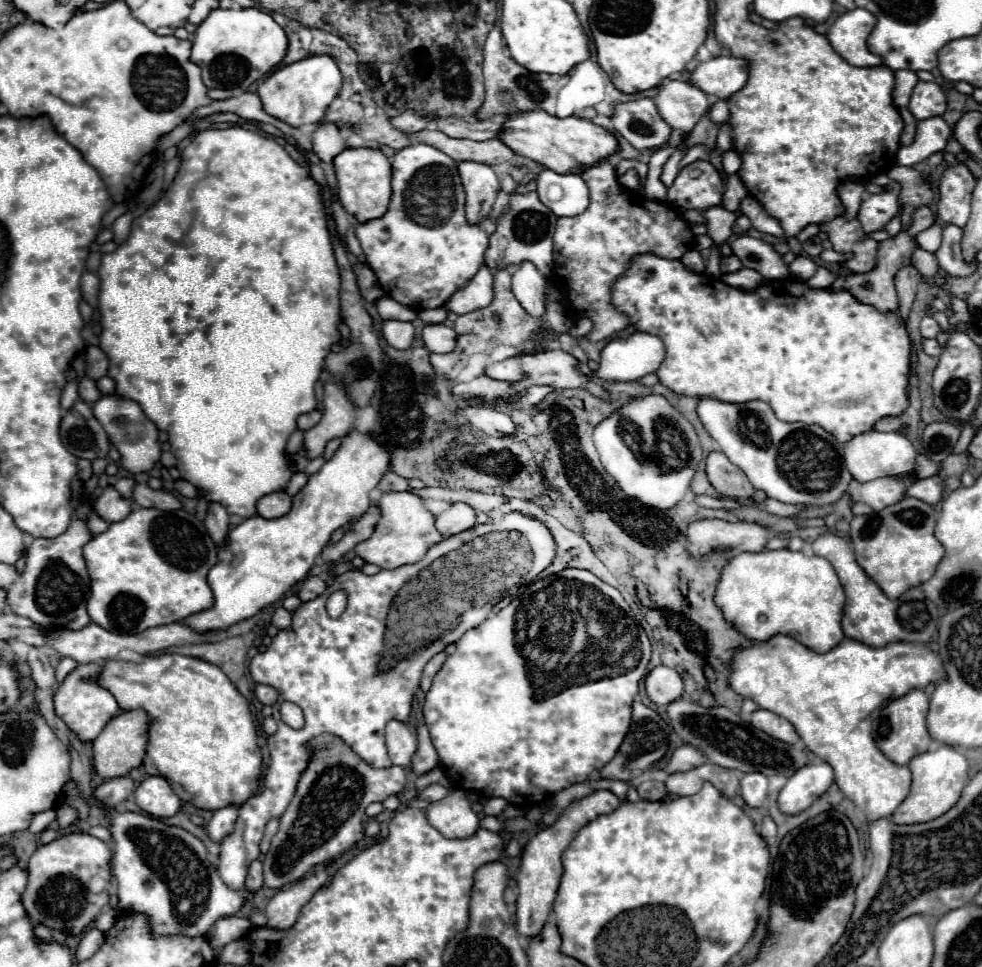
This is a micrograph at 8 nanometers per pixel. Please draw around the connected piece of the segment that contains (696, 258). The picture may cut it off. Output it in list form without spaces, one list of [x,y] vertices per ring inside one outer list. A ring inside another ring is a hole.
[[[695,249],[687,251],[687,255],[683,255],[683,257],[681,257],[681,261],[683,261],[683,265],[685,265],[685,267],[689,267],[689,269],[691,269],[691,271],[695,271],[695,273],[703,273],[703,271],[705,271],[705,261],[703,261],[701,253],[699,253],[699,251],[695,251]]]

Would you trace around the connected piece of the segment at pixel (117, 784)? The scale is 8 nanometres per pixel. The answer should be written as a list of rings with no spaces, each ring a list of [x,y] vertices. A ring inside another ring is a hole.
[[[115,777],[115,779],[103,781],[93,791],[93,795],[95,795],[95,799],[105,801],[105,807],[117,807],[133,793],[133,789],[135,789],[135,785],[129,777]]]

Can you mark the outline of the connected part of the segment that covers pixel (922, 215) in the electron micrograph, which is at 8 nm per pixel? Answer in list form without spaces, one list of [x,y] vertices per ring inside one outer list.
[[[921,205],[921,207],[915,209],[915,213],[913,213],[913,217],[911,217],[911,223],[909,223],[909,227],[907,227],[907,233],[909,233],[911,239],[915,241],[915,237],[917,237],[921,231],[925,231],[925,229],[929,229],[929,227],[933,225],[933,221],[935,221],[935,217],[933,217],[931,207]]]

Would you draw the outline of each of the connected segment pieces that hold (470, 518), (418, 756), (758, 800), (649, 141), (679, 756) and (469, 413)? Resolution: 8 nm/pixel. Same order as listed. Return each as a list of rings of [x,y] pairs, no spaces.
[[[453,503],[445,513],[437,517],[437,529],[443,537],[457,535],[475,525],[475,509],[467,503]]]
[[[425,725],[417,727],[417,737],[419,737],[419,749],[413,757],[413,769],[419,769],[419,775],[425,775],[439,767],[439,755],[429,739],[429,731]]]
[[[745,773],[741,779],[741,795],[749,807],[761,807],[769,795],[767,777],[763,773]]]
[[[647,97],[617,103],[611,121],[617,133],[621,133],[637,149],[661,147],[667,143],[671,133],[669,125],[659,117],[653,99]]]
[[[681,745],[673,757],[669,759],[669,763],[665,765],[665,771],[667,773],[677,773],[677,771],[689,771],[689,769],[695,769],[699,765],[707,763],[707,759],[695,749],[695,747],[689,747],[689,745]]]
[[[463,407],[463,411],[455,411],[455,413],[461,415],[467,423],[471,423],[471,427],[491,437],[503,437],[515,431],[507,413],[497,413],[489,407]]]

